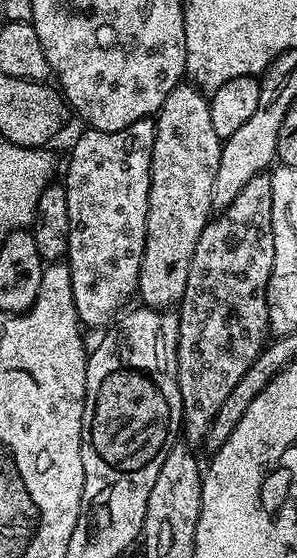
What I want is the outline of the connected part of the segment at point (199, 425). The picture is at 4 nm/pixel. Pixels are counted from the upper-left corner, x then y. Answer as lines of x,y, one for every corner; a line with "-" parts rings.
270,174
255,175
246,181
246,185
242,185
242,193
238,193
238,197
234,197
228,207
209,218
208,224
202,229
202,237
198,237
198,245
190,261
190,273
186,277
184,298
178,304
180,332
176,346
176,376
184,410
182,435
189,444
203,444
214,417
218,417
219,407
266,346
267,283
274,265
272,208

